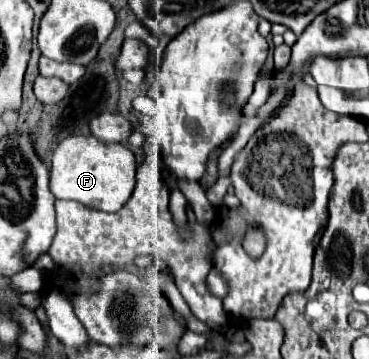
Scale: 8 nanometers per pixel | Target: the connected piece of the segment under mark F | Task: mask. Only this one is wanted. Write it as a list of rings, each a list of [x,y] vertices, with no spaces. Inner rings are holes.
[[[146,119],[146,135],[143,159],[135,161],[133,152],[123,144],[105,144],[95,136],[69,136],[53,152],[51,166],[51,192],[61,200],[75,200],[89,208],[103,212],[117,212],[133,194],[137,170],[149,158],[149,119]]]

